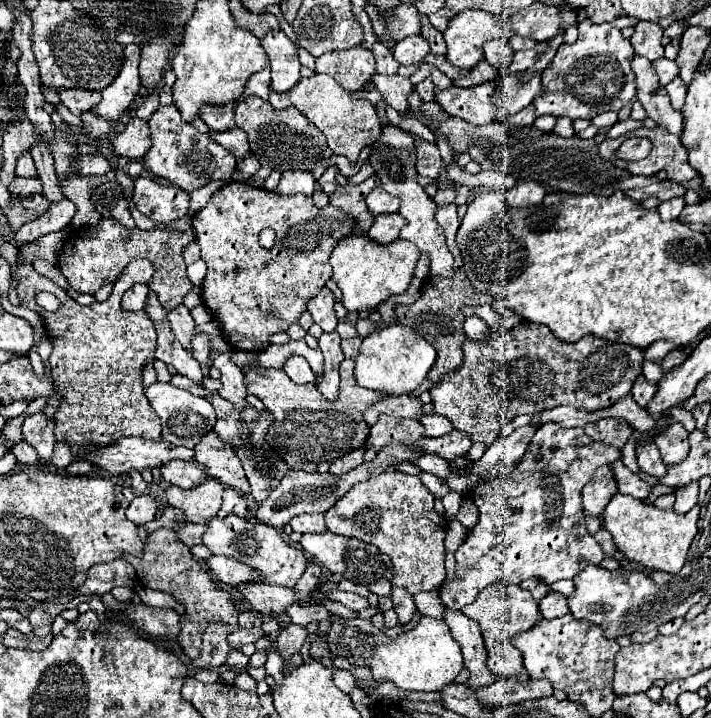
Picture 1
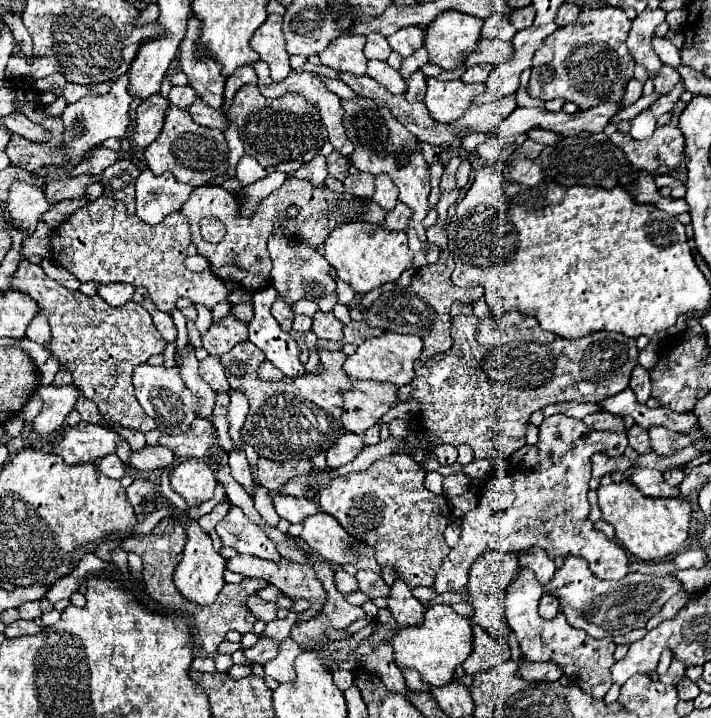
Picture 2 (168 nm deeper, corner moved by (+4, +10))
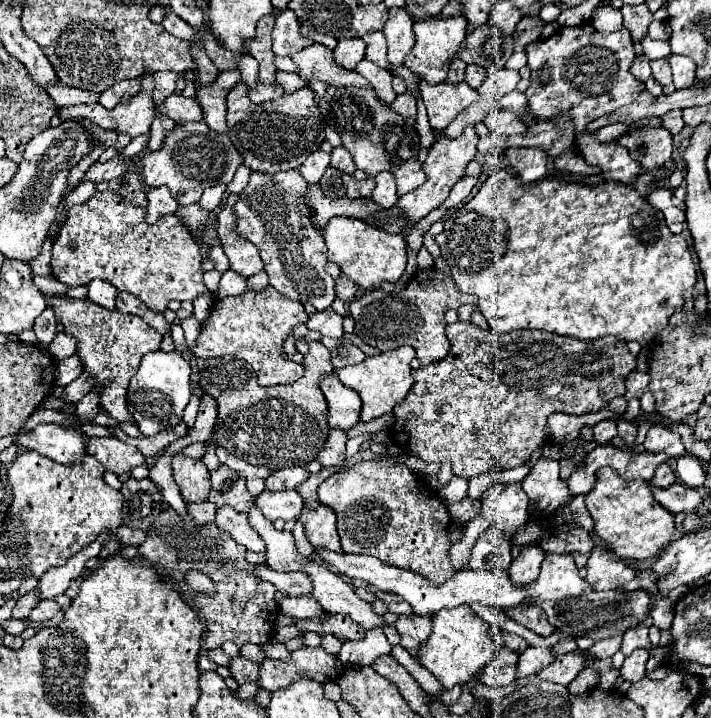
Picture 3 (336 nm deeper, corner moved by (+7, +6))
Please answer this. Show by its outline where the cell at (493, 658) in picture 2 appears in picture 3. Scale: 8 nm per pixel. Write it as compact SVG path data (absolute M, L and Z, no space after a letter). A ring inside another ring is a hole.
M502 649L498 651L498 657L494 657L494 661L486 665L486 669L482 669L478 681L490 687L510 685L516 677L516 665L518 665L518 653L510 649Z

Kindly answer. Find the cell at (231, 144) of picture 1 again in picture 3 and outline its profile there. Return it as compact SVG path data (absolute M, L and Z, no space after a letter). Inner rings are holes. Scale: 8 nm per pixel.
M168 95L160 105L154 107L154 113L162 113L170 117L176 123L188 123L188 121L200 121L202 119L202 109L196 99L188 99L182 95Z

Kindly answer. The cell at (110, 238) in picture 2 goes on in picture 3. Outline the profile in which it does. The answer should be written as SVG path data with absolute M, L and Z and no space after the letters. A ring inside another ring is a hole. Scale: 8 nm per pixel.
M96 191L86 203L74 205L68 211L68 221L54 241L52 251L52 271L58 281L68 287L88 285L94 277L100 277L112 283L120 291L128 291L142 299L152 311L166 311L168 301L192 301L200 293L206 293L206 285L202 281L200 269L202 257L198 245L194 243L190 229L182 225L176 215L164 215L154 225L146 223L146 207L134 207L126 197L114 191Z

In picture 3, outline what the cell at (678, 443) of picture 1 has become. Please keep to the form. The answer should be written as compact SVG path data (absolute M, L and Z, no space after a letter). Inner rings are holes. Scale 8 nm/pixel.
M662 425L650 427L644 447L648 453L666 453L668 457L678 457L684 453L684 445L680 441L680 435L670 431L668 427L662 427Z

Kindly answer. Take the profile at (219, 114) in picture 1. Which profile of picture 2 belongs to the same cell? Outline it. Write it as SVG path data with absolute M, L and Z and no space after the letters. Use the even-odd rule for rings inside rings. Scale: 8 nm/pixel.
M189 15L189 29L185 35L185 41L181 43L181 69L189 79L189 85L197 91L197 97L201 97L209 107L223 109L223 89L225 89L225 77L221 75L221 65L209 57L203 57L195 41L199 37L199 21Z

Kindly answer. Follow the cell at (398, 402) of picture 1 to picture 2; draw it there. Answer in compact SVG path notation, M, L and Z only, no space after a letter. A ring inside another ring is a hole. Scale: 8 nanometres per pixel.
M355 381L353 391L345 391L343 405L343 427L355 435L365 433L377 423L391 407L399 403L397 387L379 381Z

